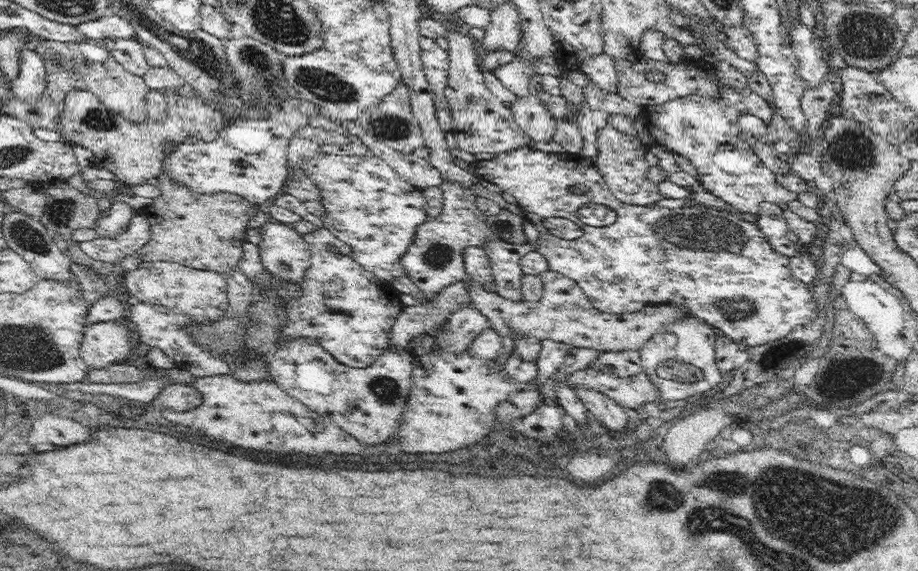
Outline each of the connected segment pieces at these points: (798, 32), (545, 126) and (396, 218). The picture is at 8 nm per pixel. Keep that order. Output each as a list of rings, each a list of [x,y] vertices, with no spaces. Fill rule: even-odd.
[[[800,19],[788,27],[791,47],[796,56],[795,65],[798,76],[807,85],[815,87],[826,76],[827,68],[823,56],[826,54],[825,42],[821,41],[809,26]]]
[[[534,86],[528,88],[524,97],[516,97],[508,106],[512,116],[524,132],[536,140],[551,140],[557,127],[557,120],[546,110]]]
[[[317,154],[302,166],[305,175],[316,185],[322,205],[323,227],[338,238],[347,242],[353,250],[353,259],[372,272],[377,278],[394,284],[400,279],[410,279],[403,265],[403,256],[414,244],[421,224],[430,216],[427,213],[427,200],[418,187],[402,180],[400,175],[378,157],[359,157],[350,155]]]

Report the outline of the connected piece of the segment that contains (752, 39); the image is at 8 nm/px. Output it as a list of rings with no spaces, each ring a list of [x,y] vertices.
[[[742,22],[732,26],[721,26],[722,42],[741,59],[757,62],[759,44],[756,35]]]

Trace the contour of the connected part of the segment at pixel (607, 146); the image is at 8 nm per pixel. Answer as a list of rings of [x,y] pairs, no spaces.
[[[602,127],[596,136],[597,155],[594,158],[595,167],[612,191],[612,194],[623,203],[648,206],[659,204],[663,200],[658,189],[660,182],[648,178],[650,164],[647,161],[648,149],[644,143],[634,136],[629,136],[612,127]]]

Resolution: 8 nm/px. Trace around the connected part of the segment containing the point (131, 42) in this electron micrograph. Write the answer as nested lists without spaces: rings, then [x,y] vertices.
[[[102,36],[100,42],[110,51],[114,59],[132,74],[143,76],[151,67],[144,57],[144,47],[136,36],[126,39],[118,36]]]

